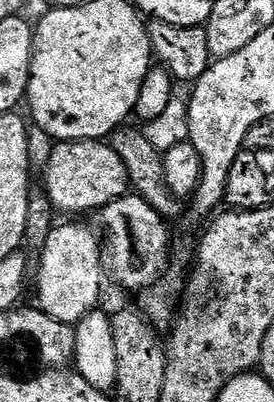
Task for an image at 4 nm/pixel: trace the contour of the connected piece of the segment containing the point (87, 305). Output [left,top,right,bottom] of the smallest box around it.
[35,224,103,327]

